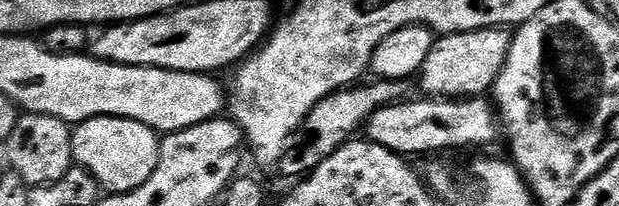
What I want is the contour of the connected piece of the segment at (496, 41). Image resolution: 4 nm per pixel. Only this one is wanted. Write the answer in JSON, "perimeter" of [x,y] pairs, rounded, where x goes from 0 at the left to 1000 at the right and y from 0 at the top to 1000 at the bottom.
{"perimeter":[[[803,131],[709,170],[680,350],[683,422],[691,466],[712,481],[780,471],[798,427],[803,374],[822,277],[827,155]]]}

